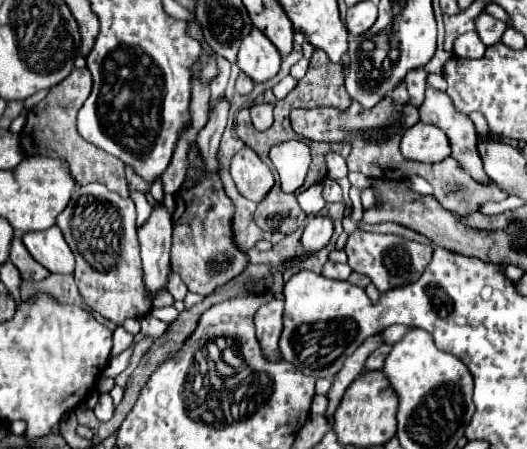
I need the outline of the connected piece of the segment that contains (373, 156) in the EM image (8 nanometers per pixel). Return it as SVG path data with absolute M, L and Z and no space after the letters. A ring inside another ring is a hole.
M386 97L386 101L380 101L380 105L376 105L374 109L360 109L360 105L356 105L356 101L352 101L348 111L320 107L320 109L310 109L304 113L290 113L290 121L292 121L292 129L304 139L352 143L352 153L348 155L350 171L360 171L372 179L406 179L408 175L414 175L414 173L422 175L434 187L434 197L444 205L444 209L448 209L460 217L468 217L468 215L476 213L482 203L504 201L504 191L500 191L496 185L490 185L490 189L484 191L484 187L478 185L474 179L466 181L464 169L452 157L448 157L440 163L432 163L432 165L424 165L424 163L402 157L402 153L400 153L402 135L406 129L410 129L412 125L416 125L420 121L418 107L412 107L408 103L394 107L390 97ZM452 183L464 183L468 193L464 193L464 197L444 195L446 187Z

